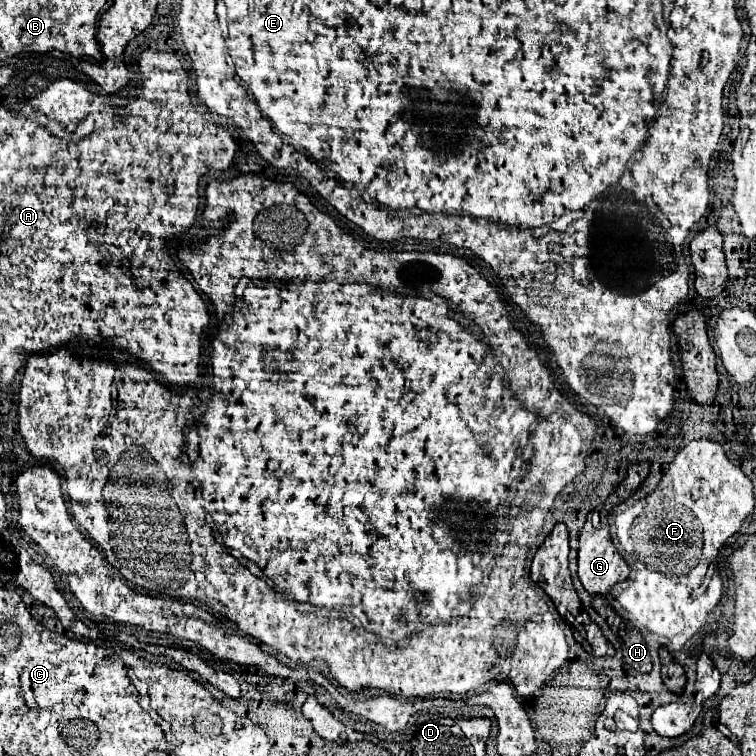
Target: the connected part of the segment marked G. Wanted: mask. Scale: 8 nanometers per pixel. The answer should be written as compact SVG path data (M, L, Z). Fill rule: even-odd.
M586 521L586 525L580 531L580 547L578 547L578 577L584 585L584 589L590 595L608 595L616 583L628 579L628 573L630 573L630 569L628 569L626 561L620 557L620 553L616 551L616 547L610 539L608 525L604 527L604 521L602 521L602 527L594 529L592 523Z

